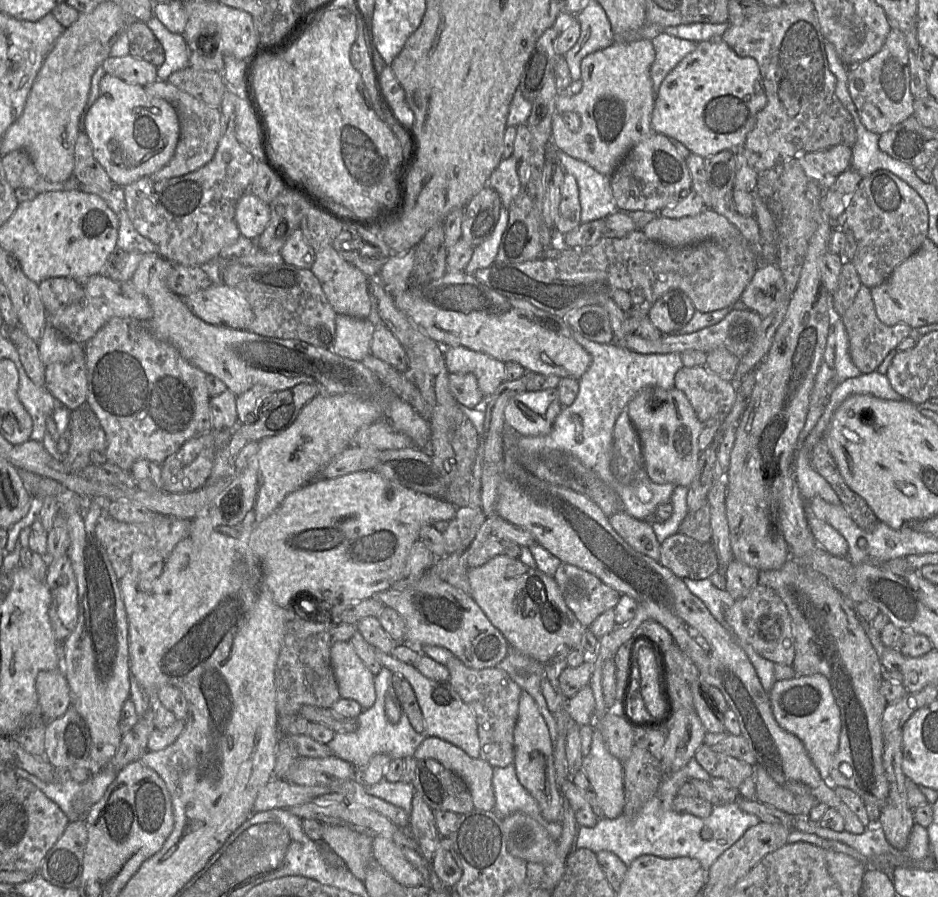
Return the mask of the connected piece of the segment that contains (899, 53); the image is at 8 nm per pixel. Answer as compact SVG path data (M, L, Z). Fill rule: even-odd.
M891 28L876 54L848 68L847 85L861 123L873 133L881 135L914 115L909 59L903 34L898 29Z

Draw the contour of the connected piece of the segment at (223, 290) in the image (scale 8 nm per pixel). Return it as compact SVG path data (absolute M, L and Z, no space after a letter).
M224 283L212 284L182 299L193 314L215 326L246 330L254 318L243 295Z

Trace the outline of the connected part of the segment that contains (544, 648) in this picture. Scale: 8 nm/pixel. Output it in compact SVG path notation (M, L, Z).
M499 555L482 566L467 570L470 596L490 622L508 641L510 647L546 664L563 645L582 650L584 626L566 605L554 580L537 568L530 568L519 558Z

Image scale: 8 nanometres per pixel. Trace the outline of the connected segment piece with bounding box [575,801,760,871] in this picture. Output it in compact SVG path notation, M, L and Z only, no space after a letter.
M672 801L671 806L658 811L645 812L640 809L636 814L622 814L614 819L601 817L593 827L580 827L575 849L586 848L596 854L607 850L616 854L627 866L645 854L661 858L689 857L697 859L705 871L708 871L723 852L759 822L756 815L741 810L737 802L713 806L709 816L700 818L677 813Z

